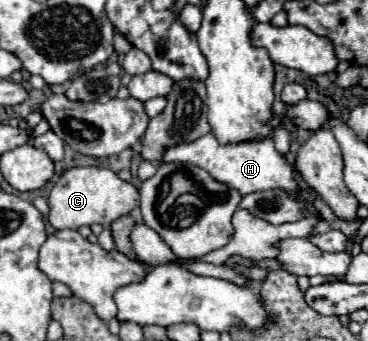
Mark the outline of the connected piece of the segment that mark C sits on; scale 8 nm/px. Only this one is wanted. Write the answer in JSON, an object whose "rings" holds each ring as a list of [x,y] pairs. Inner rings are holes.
{"rings":[[[75,167],[59,177],[47,201],[51,205],[47,219],[55,229],[79,229],[93,223],[109,227],[115,219],[129,215],[137,207],[139,191],[133,183],[119,179],[117,173],[107,167]]]}

